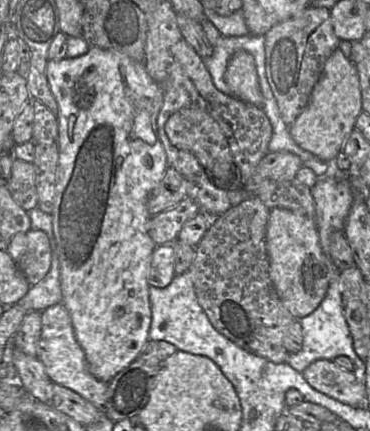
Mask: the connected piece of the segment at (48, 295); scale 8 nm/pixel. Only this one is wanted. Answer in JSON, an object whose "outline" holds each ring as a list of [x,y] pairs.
{"outline":[[[56,240],[52,241],[51,252],[51,267],[47,275],[39,283],[32,285],[27,294],[17,302],[17,305],[23,307],[27,312],[42,312],[50,306],[62,303],[59,258]]]}

